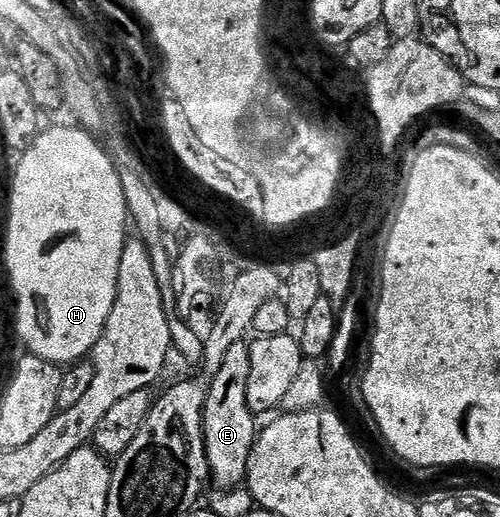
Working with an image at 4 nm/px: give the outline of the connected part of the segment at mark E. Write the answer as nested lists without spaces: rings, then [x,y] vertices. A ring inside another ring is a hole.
[[[246,342],[234,343],[226,353],[220,372],[213,379],[208,391],[203,411],[203,448],[207,454],[207,469],[210,478],[215,479],[214,486],[219,489],[238,488],[247,478],[249,453],[255,444],[257,426],[255,427],[256,412],[249,409],[247,390],[249,389],[249,346]]]

